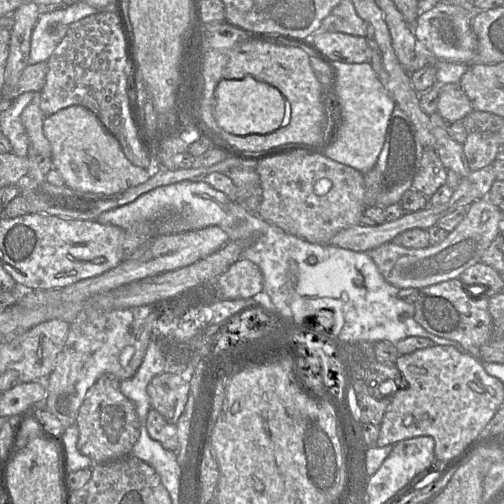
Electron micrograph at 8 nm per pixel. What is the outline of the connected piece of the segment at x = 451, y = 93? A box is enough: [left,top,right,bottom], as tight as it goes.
[437,83,472,122]

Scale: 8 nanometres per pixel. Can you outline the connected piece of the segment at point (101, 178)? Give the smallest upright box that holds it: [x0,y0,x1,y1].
[43,105,152,195]

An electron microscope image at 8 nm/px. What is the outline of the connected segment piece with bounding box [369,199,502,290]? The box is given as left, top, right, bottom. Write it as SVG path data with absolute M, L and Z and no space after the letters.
M481 199L470 206L467 216L448 238L437 246L423 249L404 248L391 242L369 252L384 279L398 289L423 288L459 279L469 267L480 262L483 253L501 232L501 210L488 199Z

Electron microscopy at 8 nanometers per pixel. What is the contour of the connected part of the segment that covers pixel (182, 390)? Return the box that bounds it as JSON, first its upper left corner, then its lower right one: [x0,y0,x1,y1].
[147,372,190,424]

